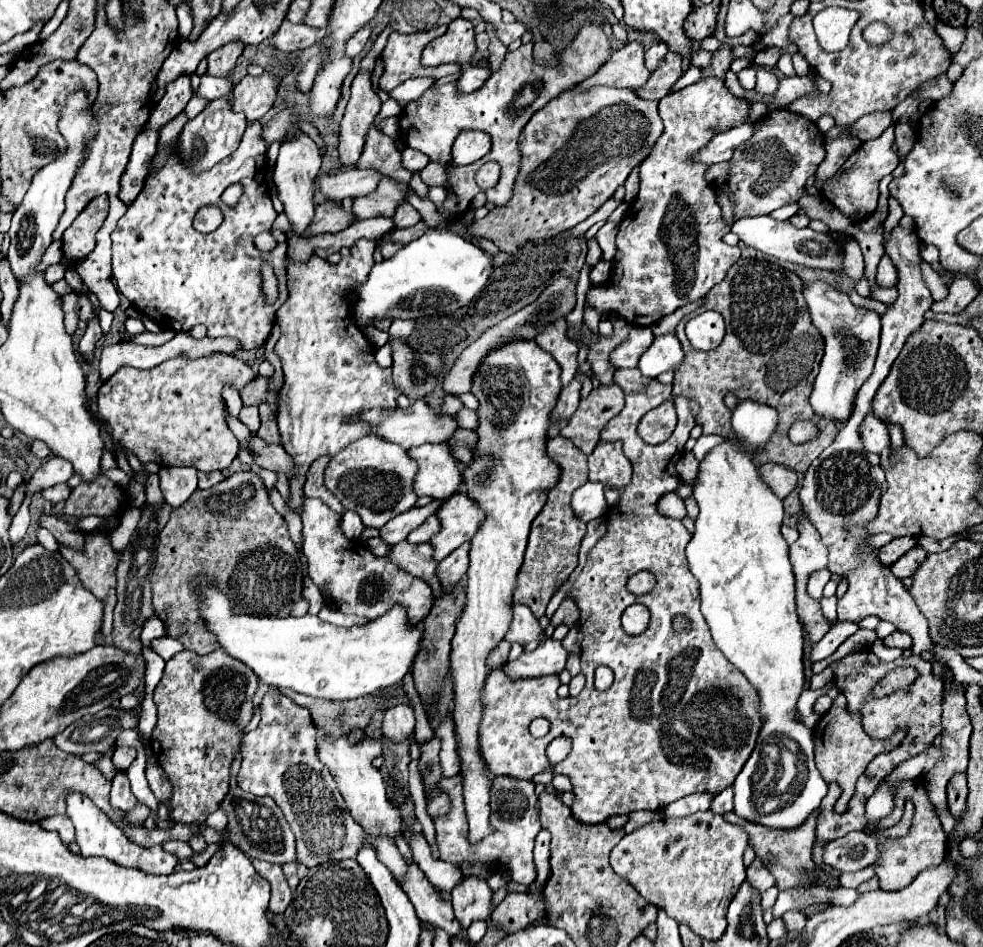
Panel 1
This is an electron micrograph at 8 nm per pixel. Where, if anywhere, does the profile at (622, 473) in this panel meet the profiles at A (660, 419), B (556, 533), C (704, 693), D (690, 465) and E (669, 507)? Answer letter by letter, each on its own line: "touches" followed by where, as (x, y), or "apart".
A: apart
B: touches (586, 466)
C: touches (629, 462)
D: apart
E: apart

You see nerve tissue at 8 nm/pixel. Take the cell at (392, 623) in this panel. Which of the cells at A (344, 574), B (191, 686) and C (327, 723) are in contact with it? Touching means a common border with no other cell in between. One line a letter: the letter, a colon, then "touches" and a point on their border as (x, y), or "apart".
A: touches (406, 611)
B: touches (243, 662)
C: touches (324, 698)

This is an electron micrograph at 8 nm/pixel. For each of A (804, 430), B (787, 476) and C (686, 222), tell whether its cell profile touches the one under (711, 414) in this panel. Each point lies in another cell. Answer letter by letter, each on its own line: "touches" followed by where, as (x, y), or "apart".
A: touches (805, 441)
B: touches (783, 464)
C: touches (722, 278)

